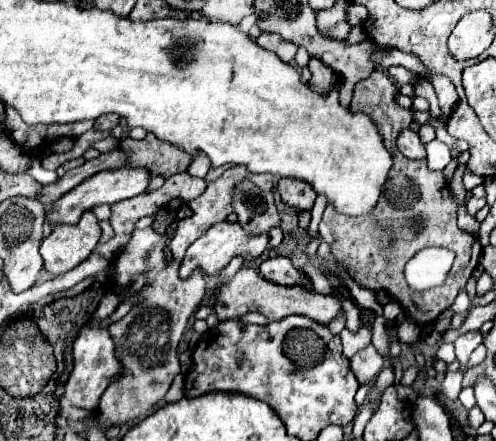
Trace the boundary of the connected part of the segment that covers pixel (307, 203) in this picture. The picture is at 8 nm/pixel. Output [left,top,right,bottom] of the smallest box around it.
[277,178,315,210]

